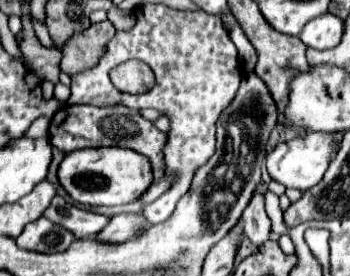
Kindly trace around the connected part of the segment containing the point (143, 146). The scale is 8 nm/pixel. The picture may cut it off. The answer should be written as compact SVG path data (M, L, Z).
M90 104L80 106L64 106L58 110L50 122L50 142L64 154L80 150L80 148L92 148L92 146L124 146L132 148L144 156L150 158L154 168L154 180L162 176L164 170L164 154L162 148L168 140L166 132L160 132L150 120L142 118L138 112L116 106L116 108L96 108Z

